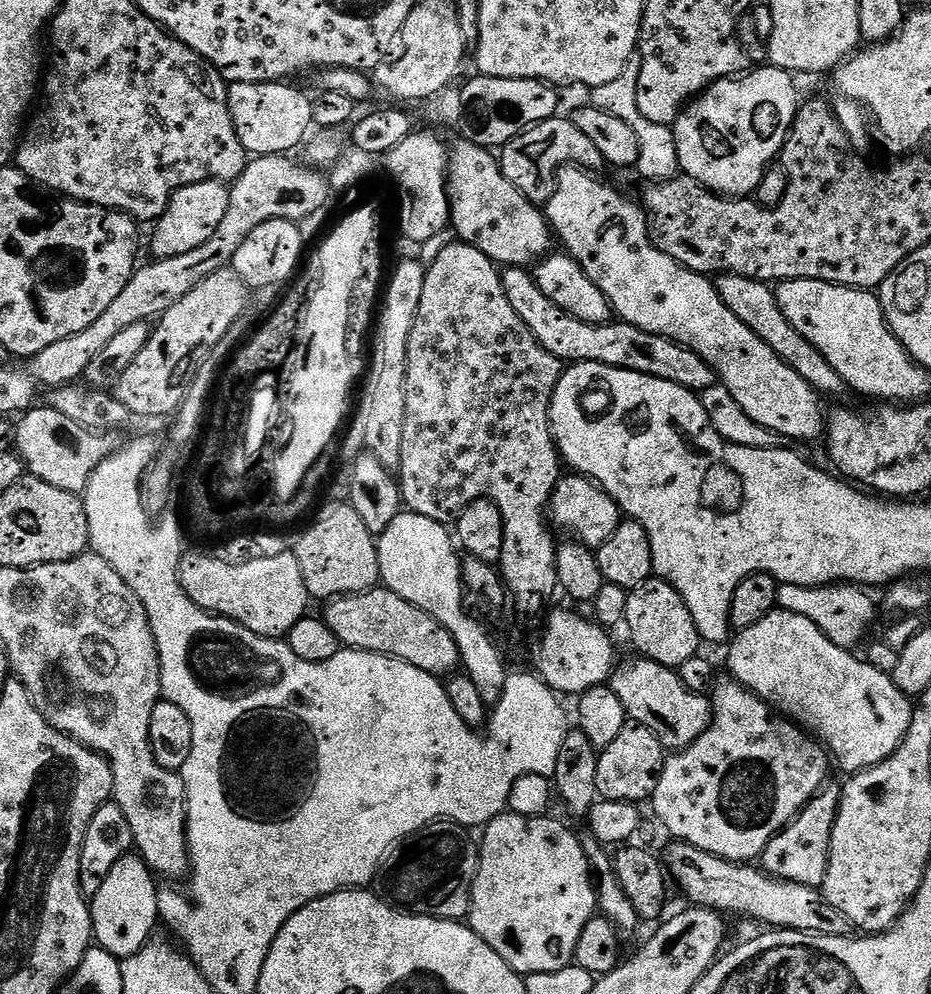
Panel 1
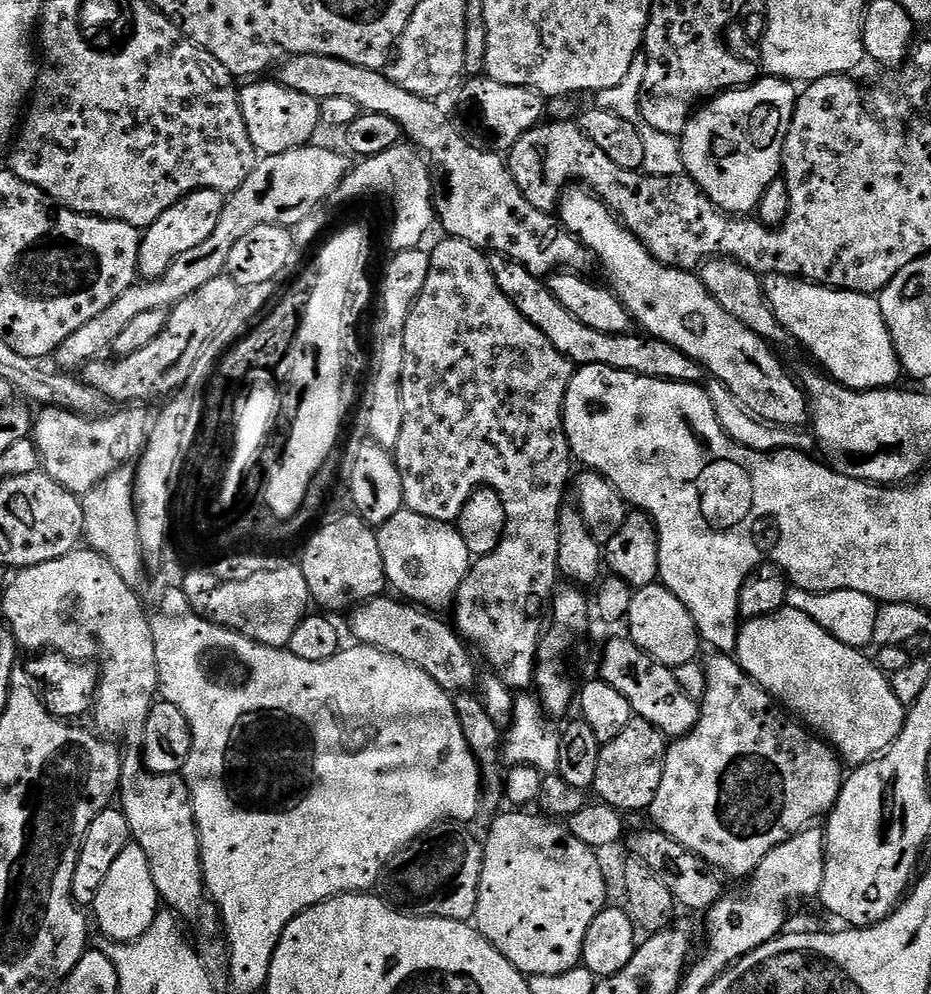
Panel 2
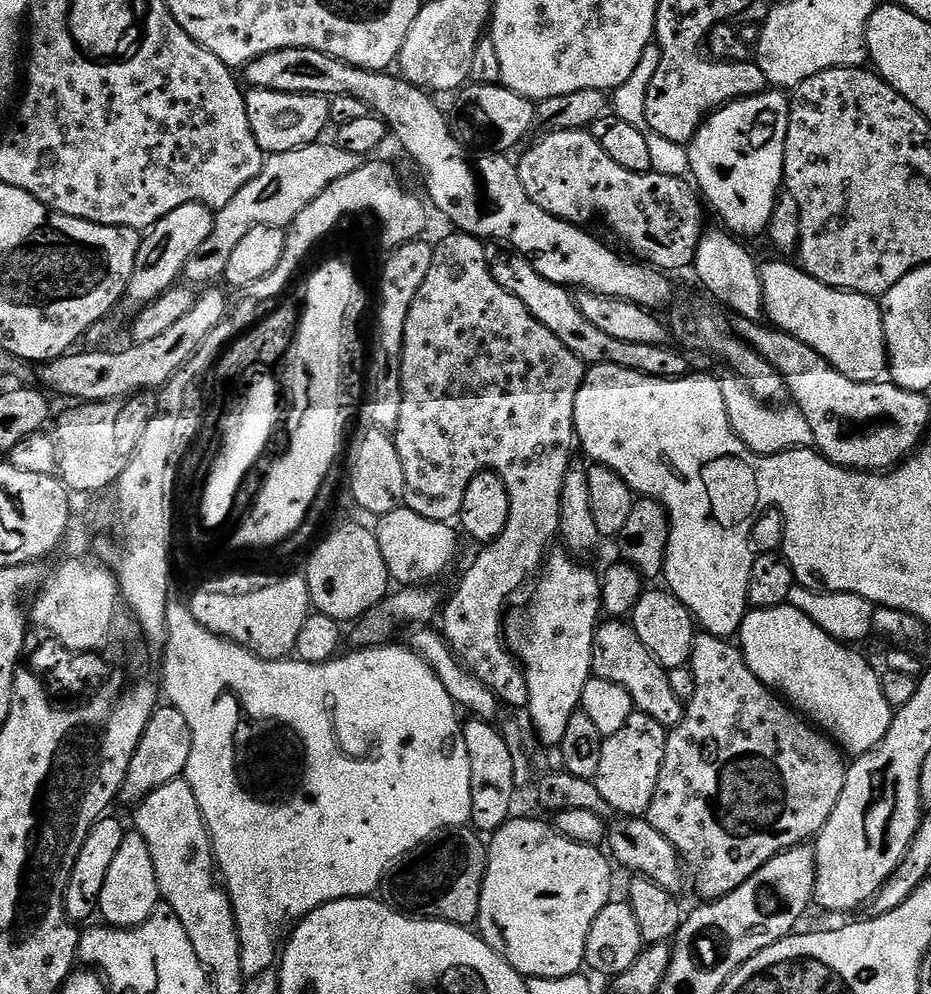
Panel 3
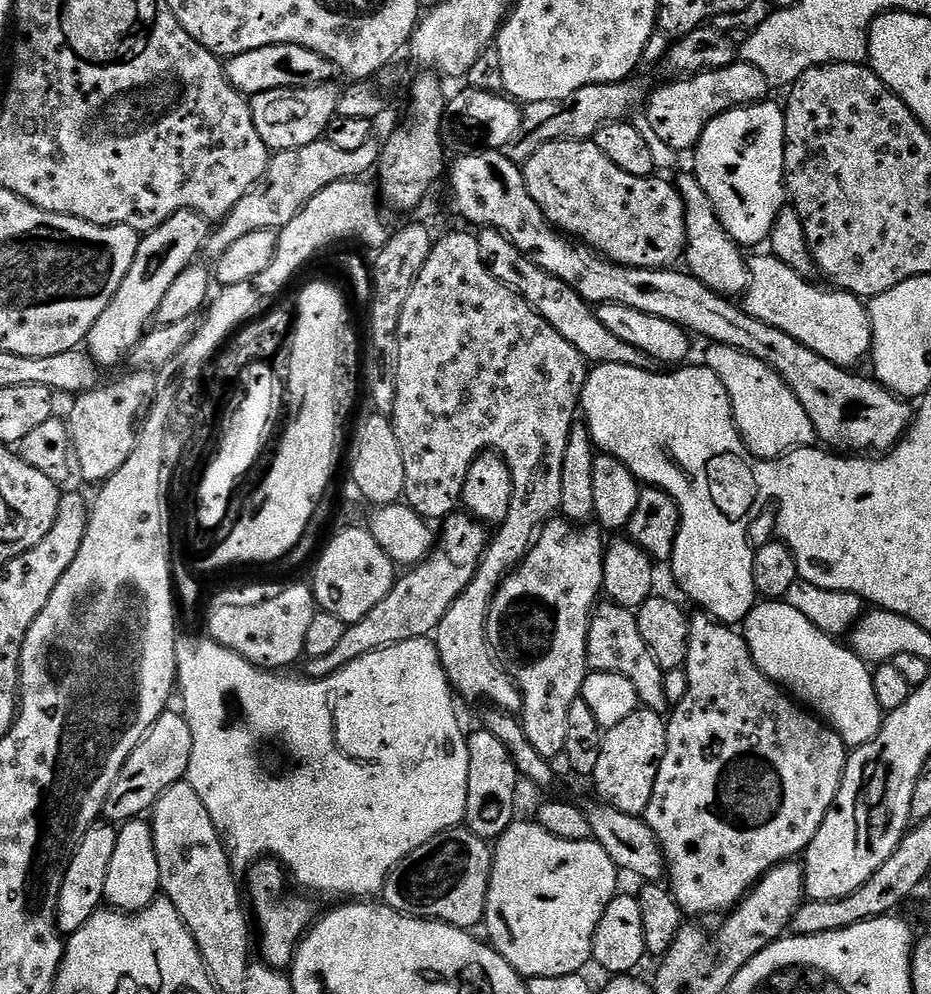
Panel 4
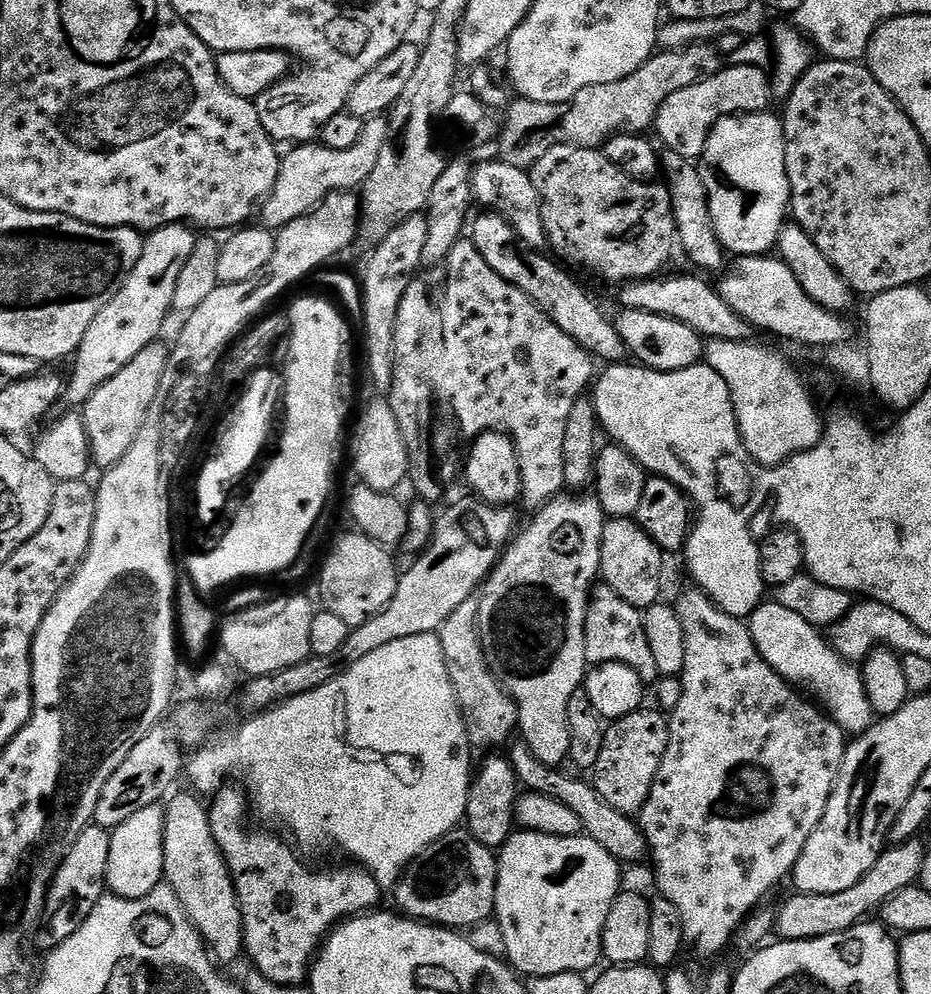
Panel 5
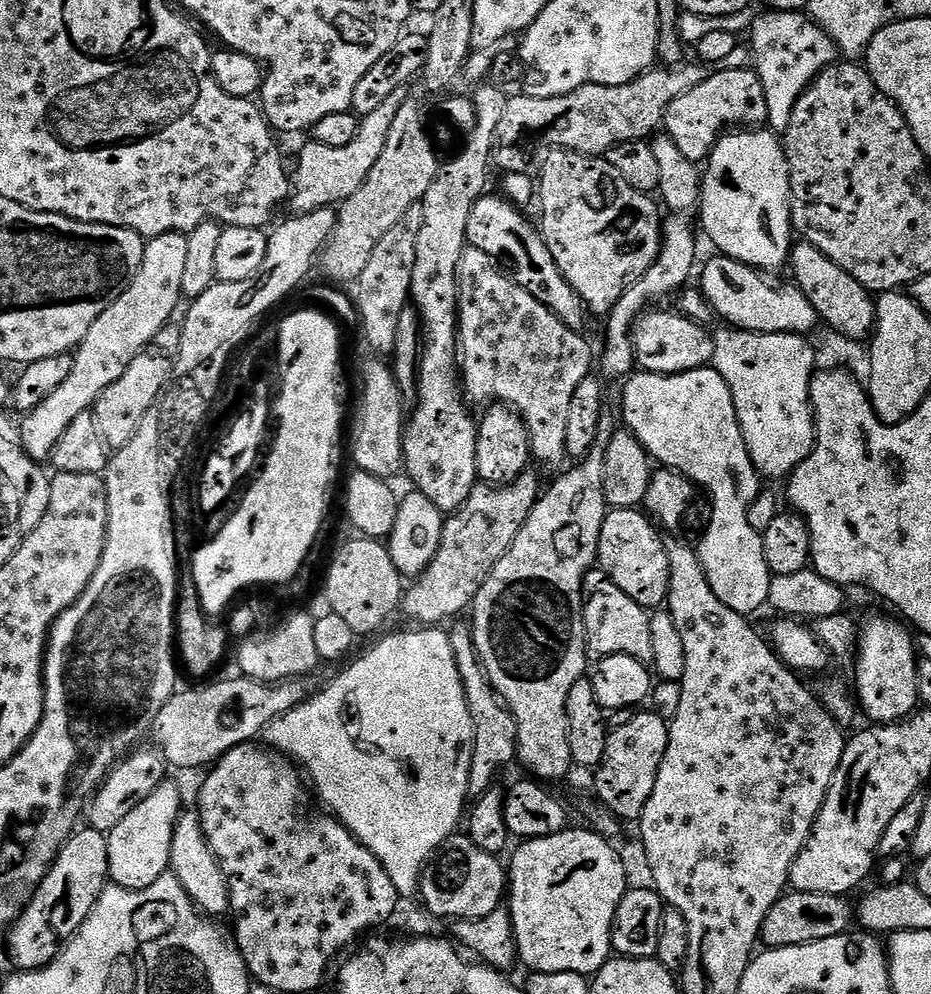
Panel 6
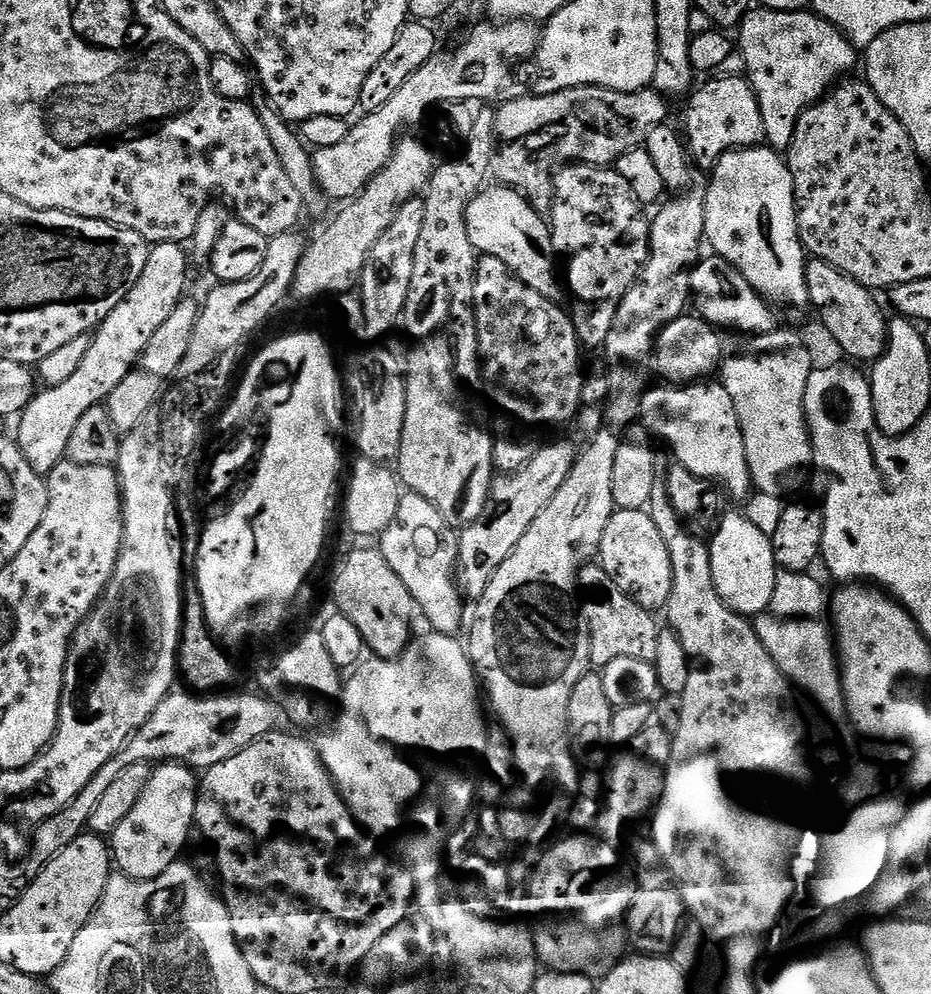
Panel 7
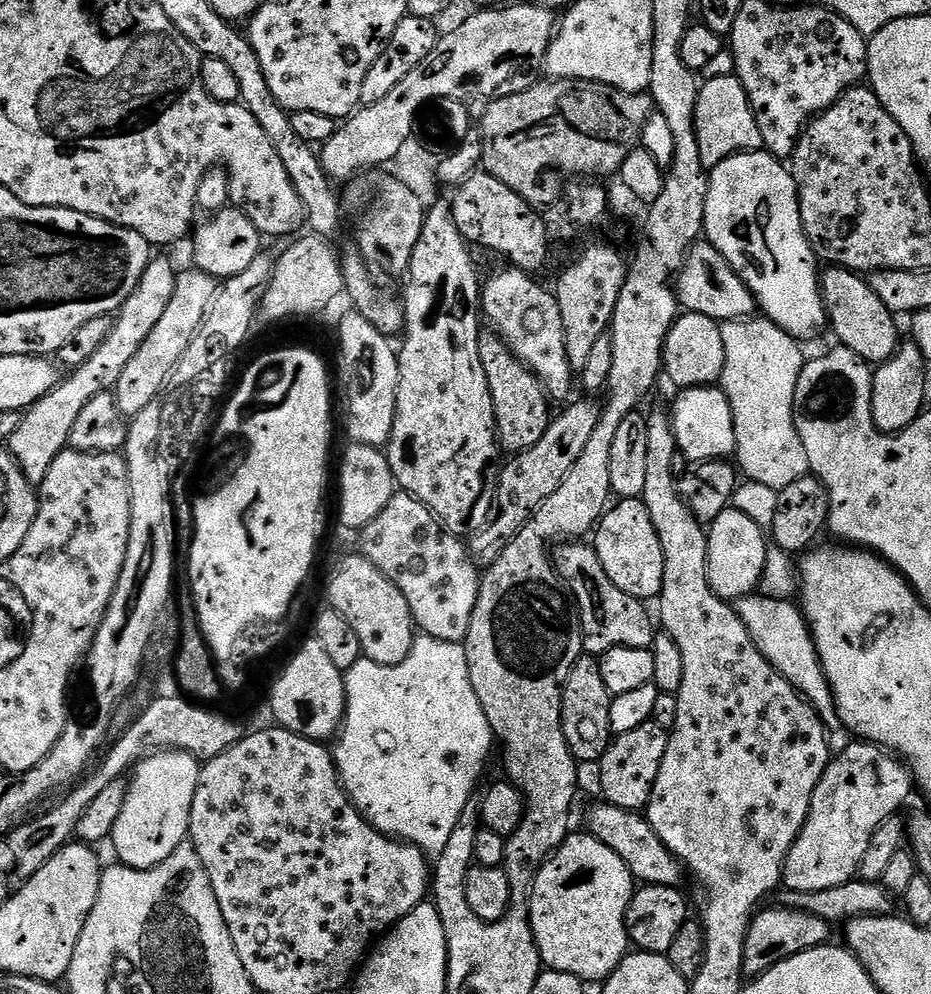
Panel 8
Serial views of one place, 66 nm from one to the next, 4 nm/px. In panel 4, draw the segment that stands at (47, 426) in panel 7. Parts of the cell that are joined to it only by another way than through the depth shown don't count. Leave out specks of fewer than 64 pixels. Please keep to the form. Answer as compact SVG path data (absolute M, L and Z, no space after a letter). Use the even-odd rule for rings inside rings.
M196 212L174 214L153 232L141 235L138 254L134 254L134 266L130 266L126 278L122 278L122 286L118 286L118 294L114 294L110 306L102 310L102 318L90 326L86 351L97 367L120 364L123 360L125 363L131 357L140 345L140 339L155 321L158 306L162 306L162 298L178 274L182 274L182 270L186 270L186 266L199 257L196 255L207 245L209 235L209 221Z

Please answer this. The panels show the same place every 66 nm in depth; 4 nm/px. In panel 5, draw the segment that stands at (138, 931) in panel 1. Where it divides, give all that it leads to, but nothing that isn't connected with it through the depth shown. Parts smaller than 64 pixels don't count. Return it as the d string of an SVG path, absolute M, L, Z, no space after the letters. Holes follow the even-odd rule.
M146 806L122 826L110 832L110 862L106 862L106 888L113 896L127 900L146 898L164 880L164 808Z

